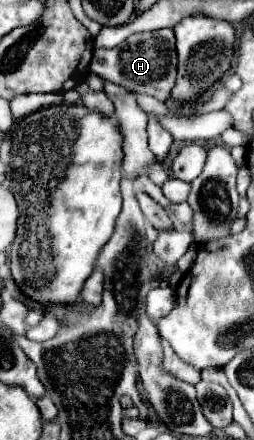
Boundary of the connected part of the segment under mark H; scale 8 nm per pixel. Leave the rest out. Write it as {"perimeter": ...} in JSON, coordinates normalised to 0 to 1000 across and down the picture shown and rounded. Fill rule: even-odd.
{"perimeter":[[[673,68],[587,73],[579,95],[547,95],[539,105],[453,105],[453,109],[382,109],[366,118],[366,136],[350,159],[390,168],[406,182],[492,195],[516,209],[587,214],[634,232],[665,223],[665,209],[689,191],[697,173],[697,118],[689,118],[689,82]]]}

